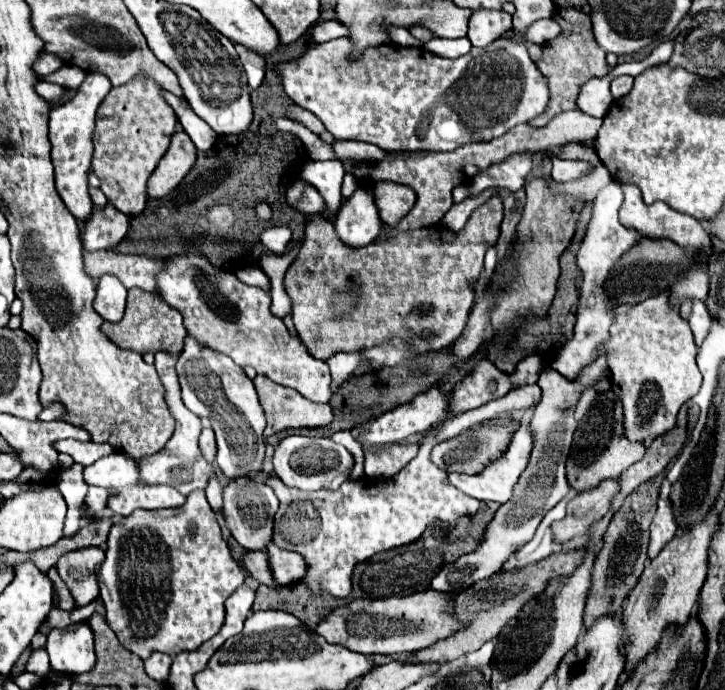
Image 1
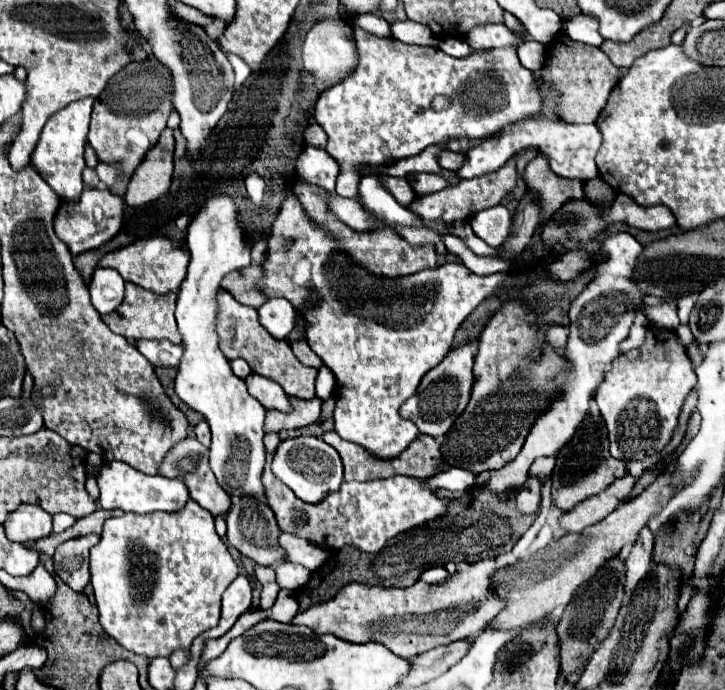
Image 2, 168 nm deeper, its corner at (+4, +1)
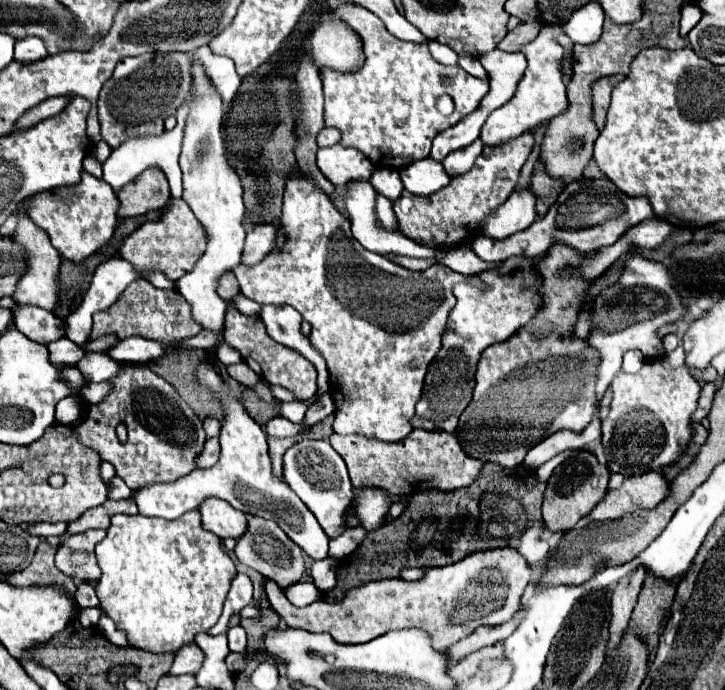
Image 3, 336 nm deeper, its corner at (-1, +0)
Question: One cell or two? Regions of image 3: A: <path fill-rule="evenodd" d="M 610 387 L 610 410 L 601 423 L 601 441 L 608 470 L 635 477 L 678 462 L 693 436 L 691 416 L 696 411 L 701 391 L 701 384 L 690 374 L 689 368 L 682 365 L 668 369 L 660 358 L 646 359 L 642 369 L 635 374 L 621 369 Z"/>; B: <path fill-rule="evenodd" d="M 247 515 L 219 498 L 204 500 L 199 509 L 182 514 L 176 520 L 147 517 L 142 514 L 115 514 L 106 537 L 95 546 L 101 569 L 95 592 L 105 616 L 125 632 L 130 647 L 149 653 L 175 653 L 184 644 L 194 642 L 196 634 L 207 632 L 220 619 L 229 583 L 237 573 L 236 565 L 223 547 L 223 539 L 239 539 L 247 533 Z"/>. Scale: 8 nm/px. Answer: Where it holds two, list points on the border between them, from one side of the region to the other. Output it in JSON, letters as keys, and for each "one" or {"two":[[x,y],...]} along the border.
{"A":"one","B":{"two":[[199,509],[201,524],[222,539]]}}

